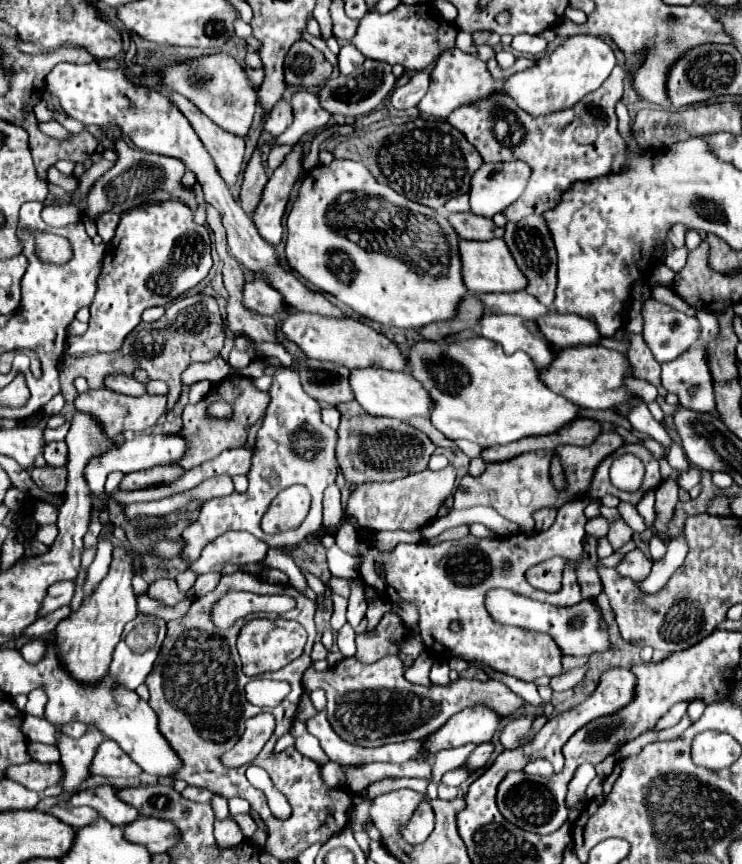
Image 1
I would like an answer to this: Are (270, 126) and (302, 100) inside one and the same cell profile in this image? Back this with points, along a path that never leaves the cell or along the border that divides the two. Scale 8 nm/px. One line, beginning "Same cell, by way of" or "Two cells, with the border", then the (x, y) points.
Two cells, with the border (277, 138), (279, 137), (279, 135), (282, 135), (293, 124), (294, 121), (292, 105), (290, 104), (289, 99)

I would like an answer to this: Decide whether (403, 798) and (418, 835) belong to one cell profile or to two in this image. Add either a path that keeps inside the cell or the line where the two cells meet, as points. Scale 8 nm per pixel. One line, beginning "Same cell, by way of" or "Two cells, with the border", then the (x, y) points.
Two cells, with the border (399, 833), (398, 828), (402, 824), (405, 824), (411, 818), (413, 811), (419, 806), (419, 803), (422, 803), (422, 800), (426, 799)

